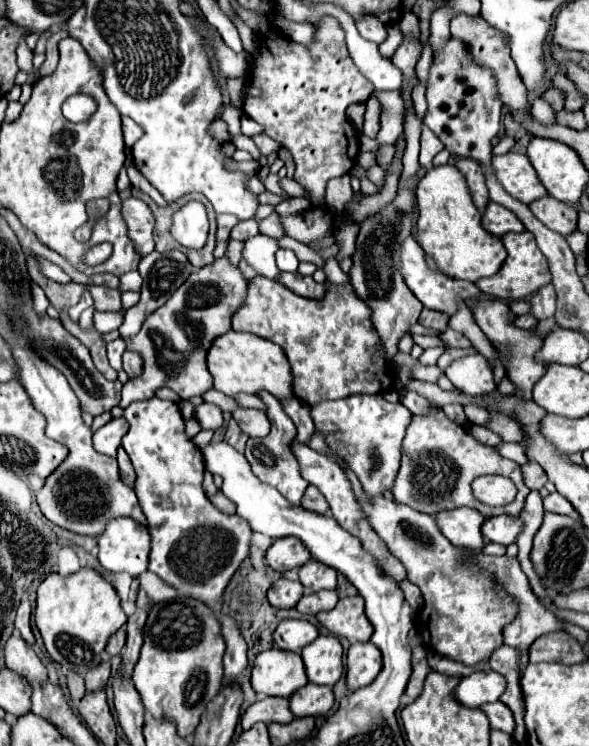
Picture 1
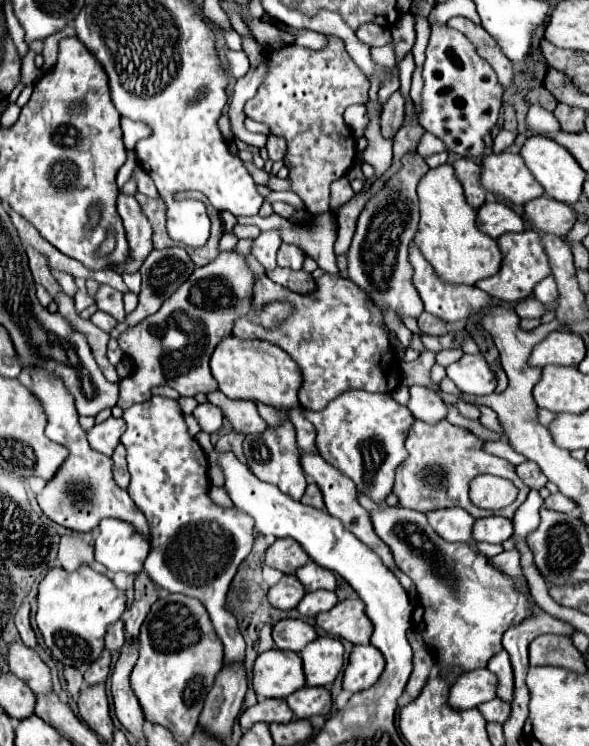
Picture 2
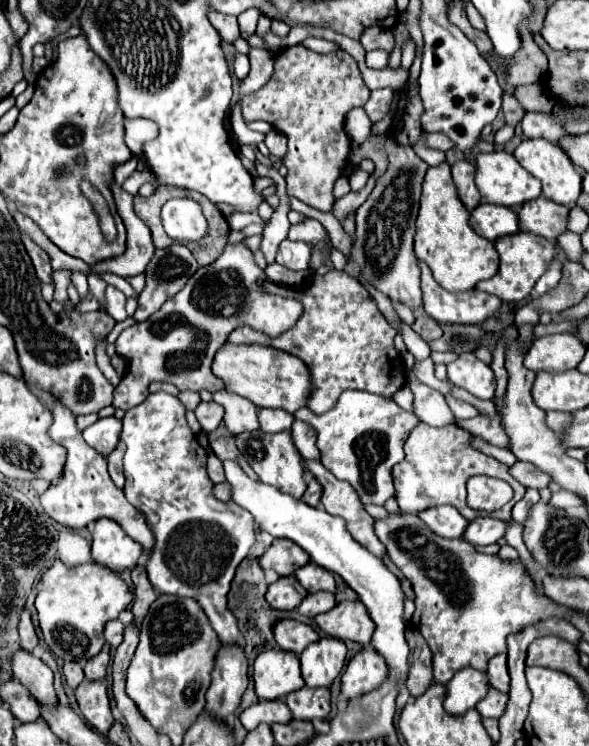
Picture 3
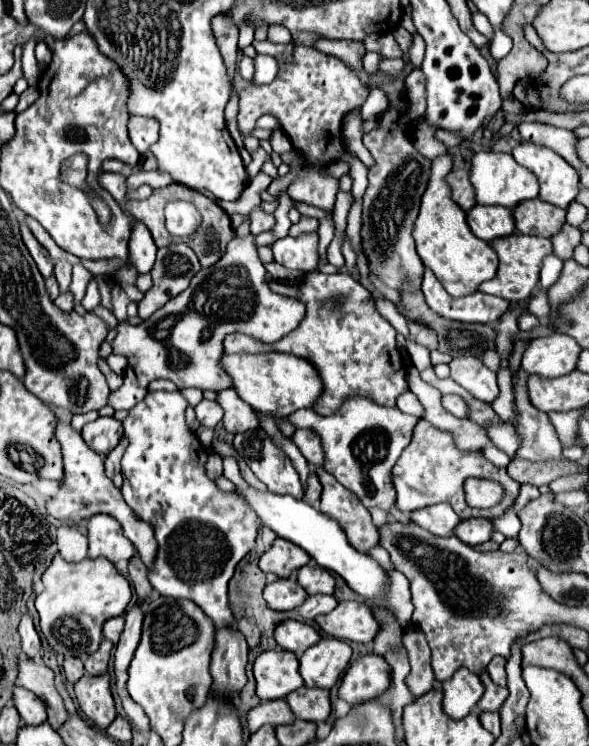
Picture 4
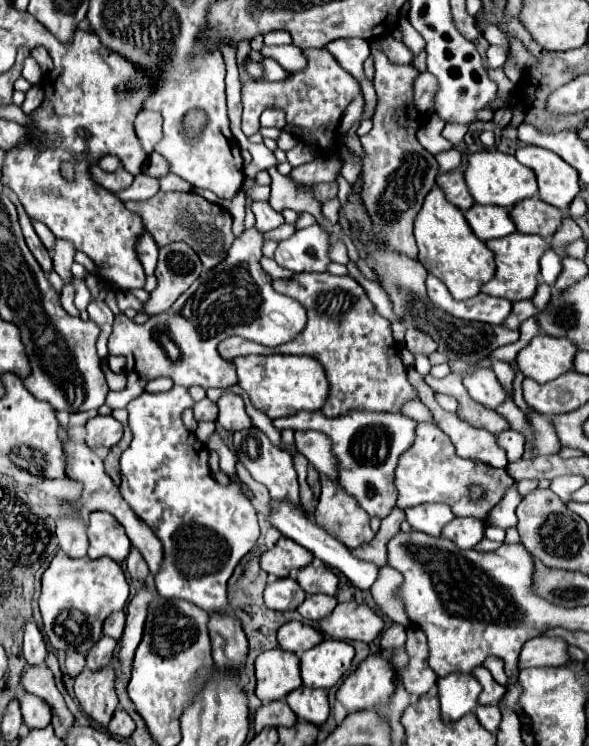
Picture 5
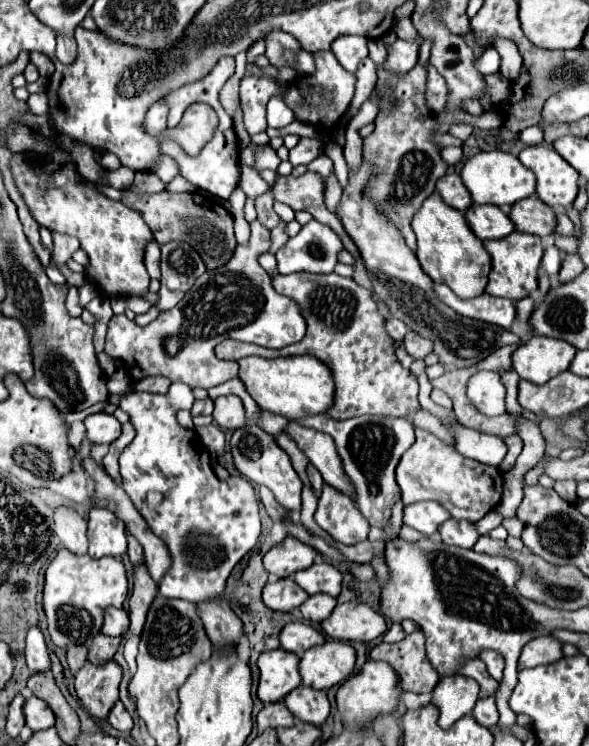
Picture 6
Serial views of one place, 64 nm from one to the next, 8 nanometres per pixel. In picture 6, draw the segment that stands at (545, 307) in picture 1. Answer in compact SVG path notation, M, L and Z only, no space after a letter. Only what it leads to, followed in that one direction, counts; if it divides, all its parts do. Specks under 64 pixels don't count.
M548 246L548 248L544 250L544 258L542 258L542 266L544 266L544 270L548 272L548 276L558 274L558 270L560 270L560 262L562 262L560 250L558 250L556 246Z

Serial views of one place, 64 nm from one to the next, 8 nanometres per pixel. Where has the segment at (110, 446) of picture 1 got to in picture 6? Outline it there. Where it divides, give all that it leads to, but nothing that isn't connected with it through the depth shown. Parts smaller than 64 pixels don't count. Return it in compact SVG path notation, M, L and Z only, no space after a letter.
M106 412L88 416L84 420L84 426L86 426L90 442L94 444L110 444L120 436L120 422L112 414L106 414Z

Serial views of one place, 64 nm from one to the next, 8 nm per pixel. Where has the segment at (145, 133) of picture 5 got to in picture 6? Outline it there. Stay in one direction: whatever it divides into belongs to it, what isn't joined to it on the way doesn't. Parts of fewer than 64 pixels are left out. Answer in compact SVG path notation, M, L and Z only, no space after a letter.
M156 102L148 114L146 114L146 132L152 136L158 136L166 130L166 118L168 118L168 106L166 102Z

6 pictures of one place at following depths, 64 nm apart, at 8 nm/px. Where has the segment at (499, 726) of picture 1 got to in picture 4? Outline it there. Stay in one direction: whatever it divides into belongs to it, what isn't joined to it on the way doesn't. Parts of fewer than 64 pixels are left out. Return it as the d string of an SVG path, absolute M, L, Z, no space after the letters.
M482 672L482 674L480 674L480 680L482 680L486 692L484 692L482 700L478 702L478 708L480 708L482 712L498 712L498 708L500 708L502 702L504 702L504 698L508 696L508 690L502 688L502 686L492 684L488 672Z

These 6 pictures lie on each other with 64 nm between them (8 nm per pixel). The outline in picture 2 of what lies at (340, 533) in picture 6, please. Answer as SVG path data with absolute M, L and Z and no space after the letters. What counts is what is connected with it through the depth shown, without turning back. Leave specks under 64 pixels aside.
M302 452L302 468L304 468L304 472L320 486L322 496L324 496L324 504L326 504L326 510L328 510L332 516L340 518L340 520L344 522L344 528L350 530L350 532L352 532L360 542L364 542L370 550L374 550L374 552L382 558L382 562L384 562L388 568L394 568L396 564L394 564L394 558L392 558L390 548L376 536L376 532L374 532L374 528L372 528L370 514L358 504L356 484L352 484L350 478L342 476L334 466L330 466L328 462L324 462L324 460L320 458L320 454L304 454L304 452Z

